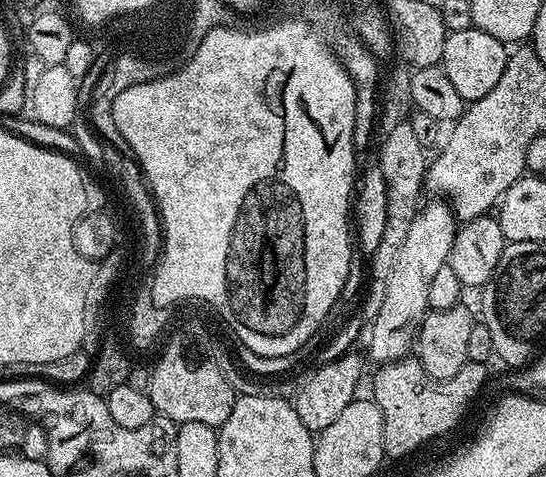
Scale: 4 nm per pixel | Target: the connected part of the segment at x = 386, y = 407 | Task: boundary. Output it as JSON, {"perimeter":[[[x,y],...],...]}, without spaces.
{"perimeter":[[[416,358],[393,360],[376,370],[371,398],[383,414],[383,446],[389,458],[409,456],[428,440],[451,431],[468,410],[469,403],[476,398],[477,391],[484,386],[487,372],[484,364],[467,363],[463,370],[459,370],[459,374],[455,374],[455,378],[433,380]]]}

